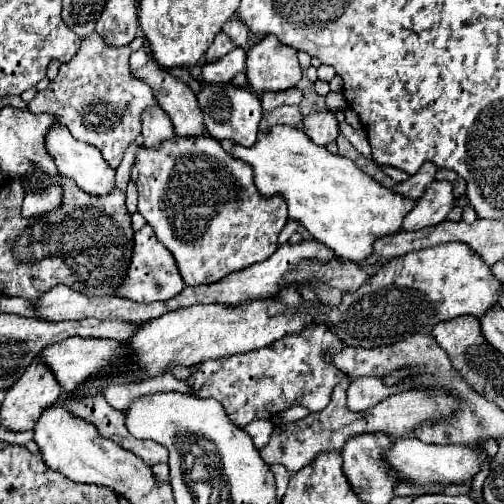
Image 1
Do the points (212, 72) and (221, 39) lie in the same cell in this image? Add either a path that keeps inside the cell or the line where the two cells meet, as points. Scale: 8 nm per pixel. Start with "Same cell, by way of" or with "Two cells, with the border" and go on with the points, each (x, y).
Two cells, with the border (203, 61), (211, 62), (220, 59), (223, 55), (227, 55), (227, 53), (230, 53), (233, 49), (235, 49), (235, 47), (238, 46)

